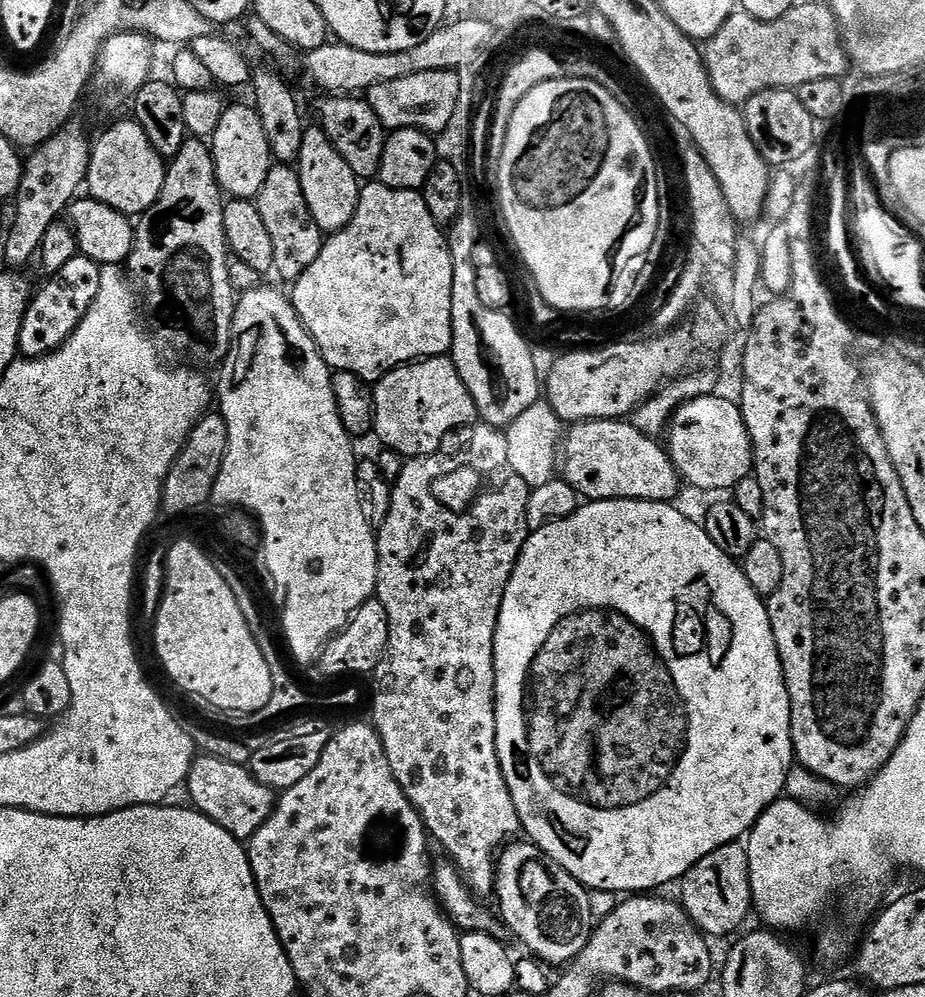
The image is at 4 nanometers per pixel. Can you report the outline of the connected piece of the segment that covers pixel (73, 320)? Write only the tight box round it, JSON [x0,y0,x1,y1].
[20,255,102,360]

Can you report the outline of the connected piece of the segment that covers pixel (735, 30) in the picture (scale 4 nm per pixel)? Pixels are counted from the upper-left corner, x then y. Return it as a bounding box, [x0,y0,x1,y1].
[702,3,850,106]

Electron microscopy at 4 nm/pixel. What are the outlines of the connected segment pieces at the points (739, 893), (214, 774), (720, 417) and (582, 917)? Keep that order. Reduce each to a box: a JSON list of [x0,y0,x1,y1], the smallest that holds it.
[[679,843,753,938],[186,754,278,842],[666,394,753,492],[495,842,594,965]]

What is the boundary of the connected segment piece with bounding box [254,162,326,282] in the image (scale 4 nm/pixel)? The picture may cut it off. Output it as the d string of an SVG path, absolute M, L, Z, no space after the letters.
M273 163L272 169L266 174L266 182L262 182L262 190L256 197L254 203L258 206L258 214L262 214L262 223L266 226L274 245L274 272L287 282L295 282L318 258L326 239L324 229L318 226L314 214L310 214L310 206L306 206L306 194L302 194L302 182L300 173L292 164Z

